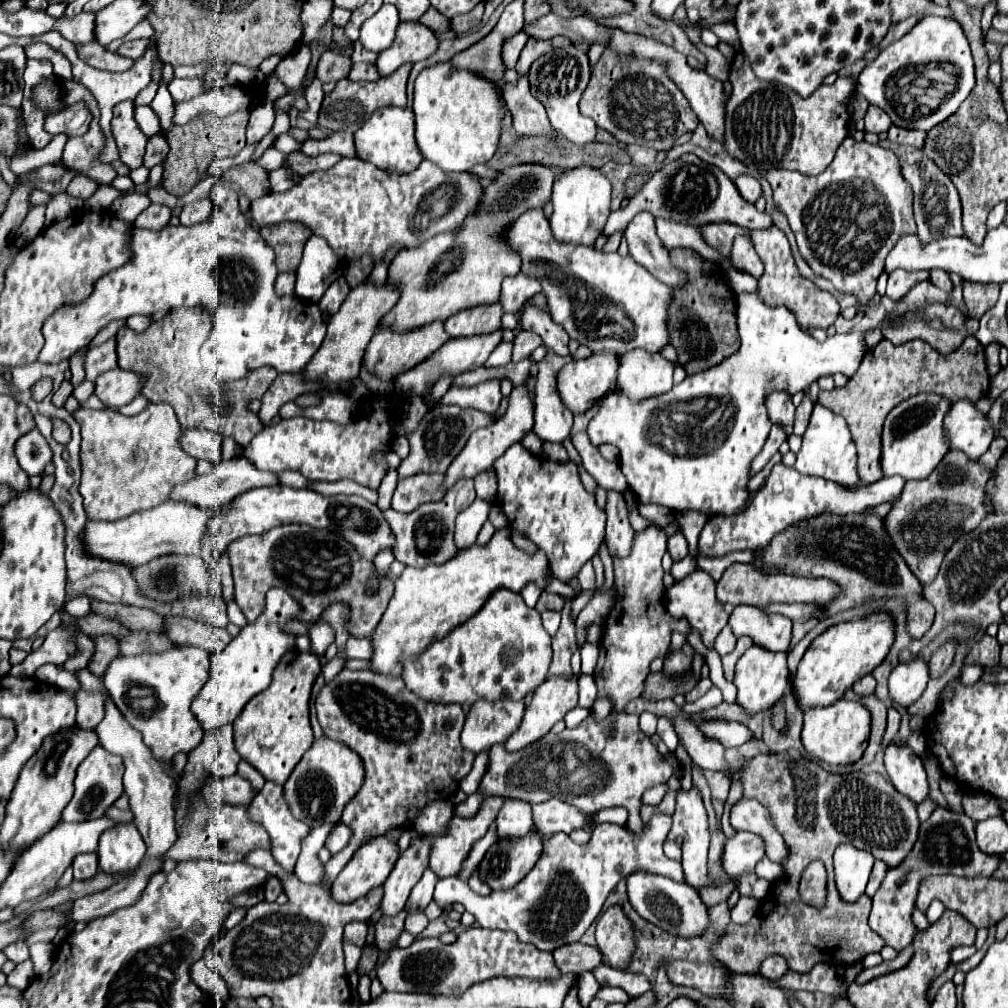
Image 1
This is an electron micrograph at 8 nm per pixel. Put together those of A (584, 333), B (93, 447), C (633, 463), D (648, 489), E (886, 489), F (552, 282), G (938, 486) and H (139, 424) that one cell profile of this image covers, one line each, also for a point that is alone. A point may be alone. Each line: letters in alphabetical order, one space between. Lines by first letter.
A F
B H
C D
E
G

